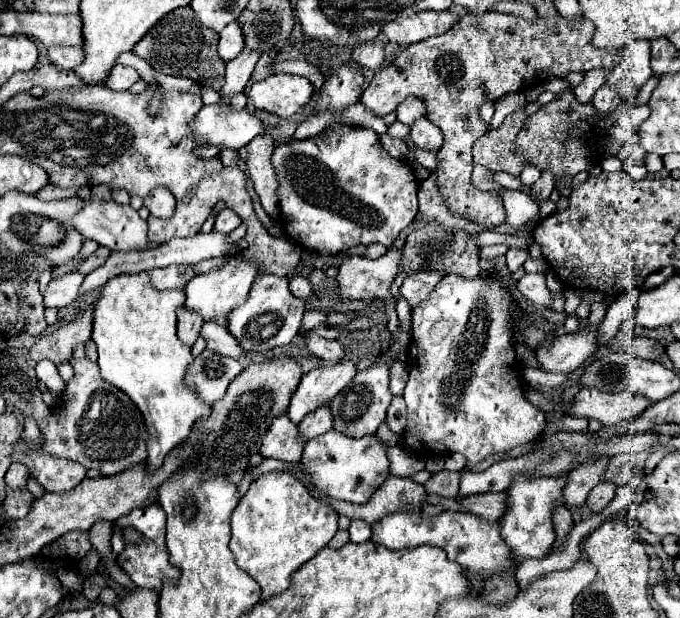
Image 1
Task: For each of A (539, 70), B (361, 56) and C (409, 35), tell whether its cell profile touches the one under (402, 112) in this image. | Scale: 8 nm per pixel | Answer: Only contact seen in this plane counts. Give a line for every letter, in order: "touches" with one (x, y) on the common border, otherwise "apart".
A: touches (415, 97)
B: apart
C: apart

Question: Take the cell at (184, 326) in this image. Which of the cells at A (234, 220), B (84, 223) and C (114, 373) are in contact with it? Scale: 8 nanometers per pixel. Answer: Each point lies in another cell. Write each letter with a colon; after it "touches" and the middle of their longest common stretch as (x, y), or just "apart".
A: apart
B: apart
C: touches (176, 328)

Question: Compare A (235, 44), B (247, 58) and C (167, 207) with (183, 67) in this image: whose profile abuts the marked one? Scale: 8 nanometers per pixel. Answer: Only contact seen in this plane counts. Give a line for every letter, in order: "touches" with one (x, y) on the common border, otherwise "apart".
A: touches (217, 50)
B: touches (224, 78)
C: apart

